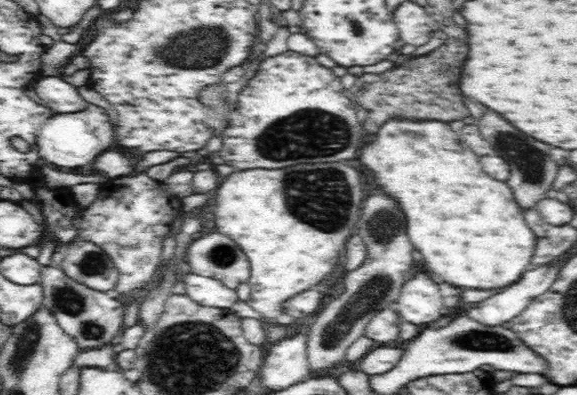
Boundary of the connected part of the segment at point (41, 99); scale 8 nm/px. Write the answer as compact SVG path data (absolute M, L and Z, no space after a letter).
M40 74L29 92L43 107L57 114L81 112L89 104L73 85L57 76Z

